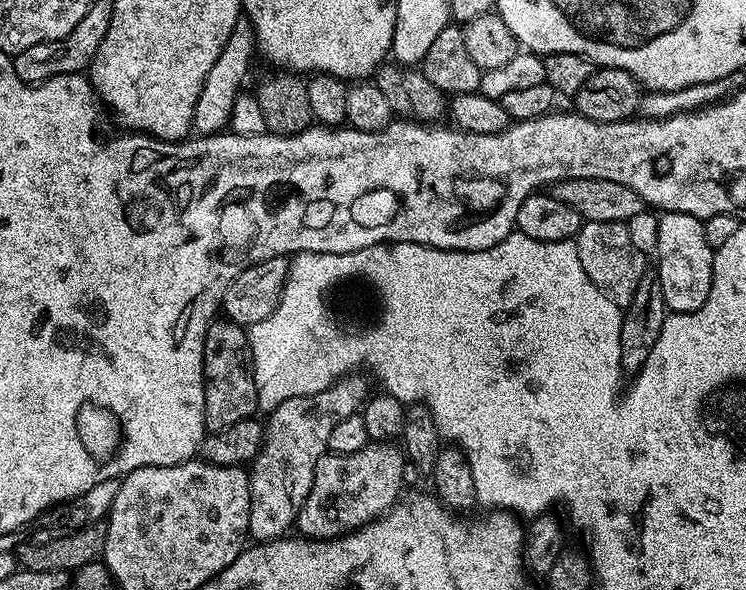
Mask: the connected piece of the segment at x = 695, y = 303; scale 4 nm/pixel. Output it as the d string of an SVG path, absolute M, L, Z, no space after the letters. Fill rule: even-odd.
M665 212L659 217L654 271L660 279L669 313L697 312L704 305L712 285L713 251L710 242L706 242L706 230L701 217L683 212Z

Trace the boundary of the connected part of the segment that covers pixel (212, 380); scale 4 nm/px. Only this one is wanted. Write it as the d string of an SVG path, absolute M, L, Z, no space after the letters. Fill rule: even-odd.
M217 318L204 339L204 427L208 432L226 430L234 422L251 420L258 412L256 379L252 369L252 342L245 325Z

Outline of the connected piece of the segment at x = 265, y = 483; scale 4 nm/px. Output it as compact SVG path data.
M359 375L343 376L318 394L287 399L269 413L265 421L264 442L252 461L250 482L249 535L258 542L281 539L295 525L314 480L314 467L328 452L330 433L342 418L361 411L366 400Z

